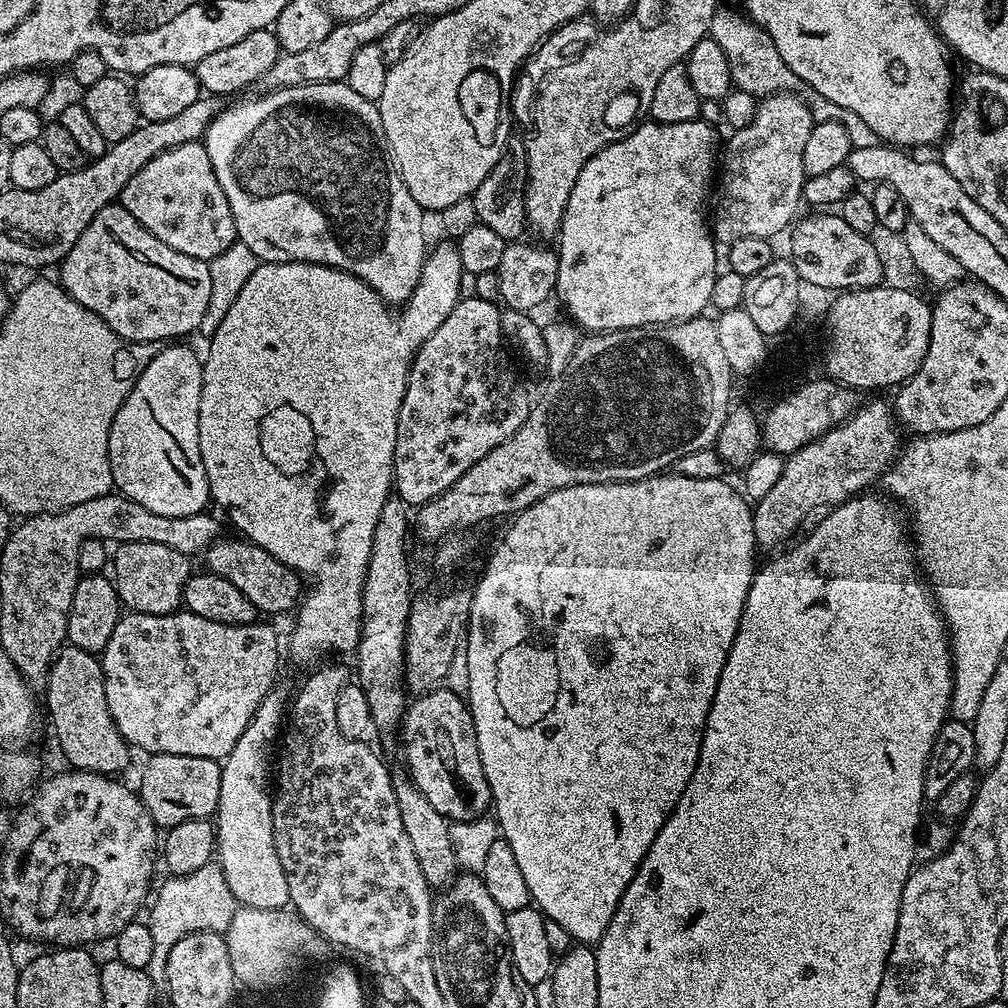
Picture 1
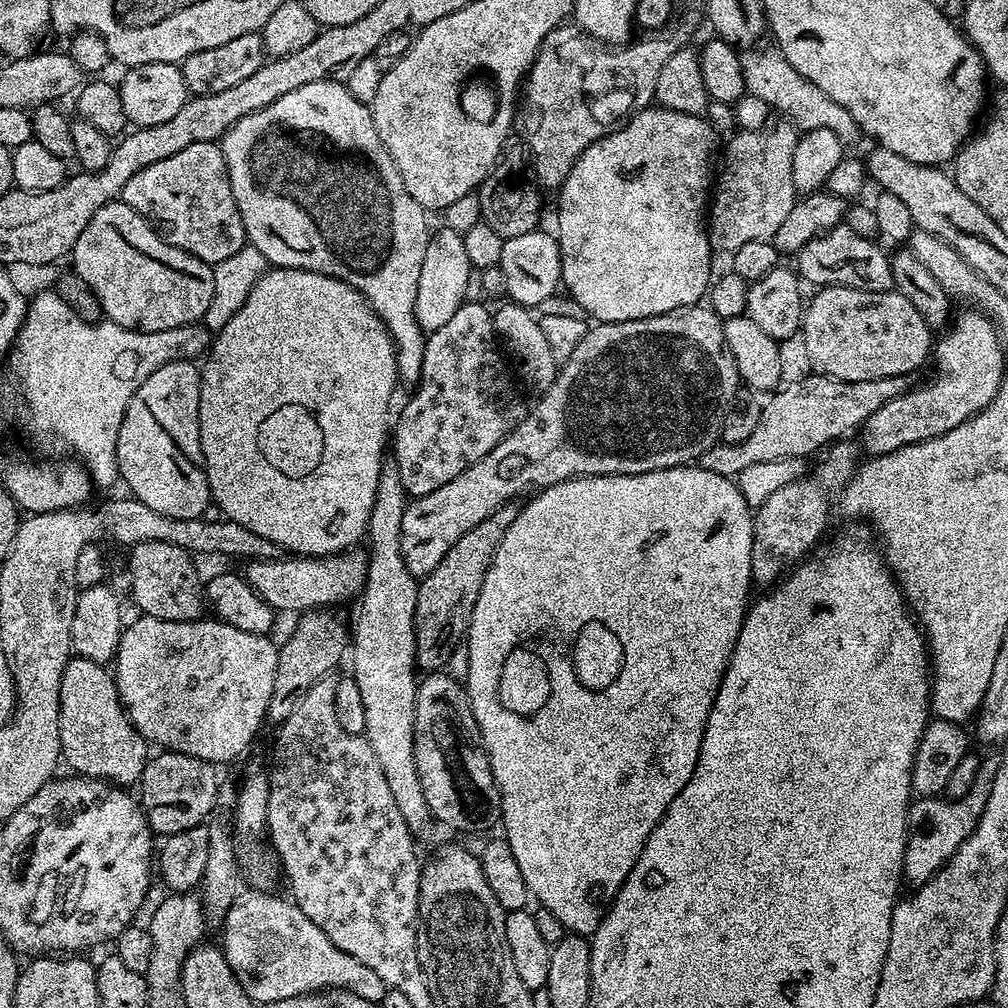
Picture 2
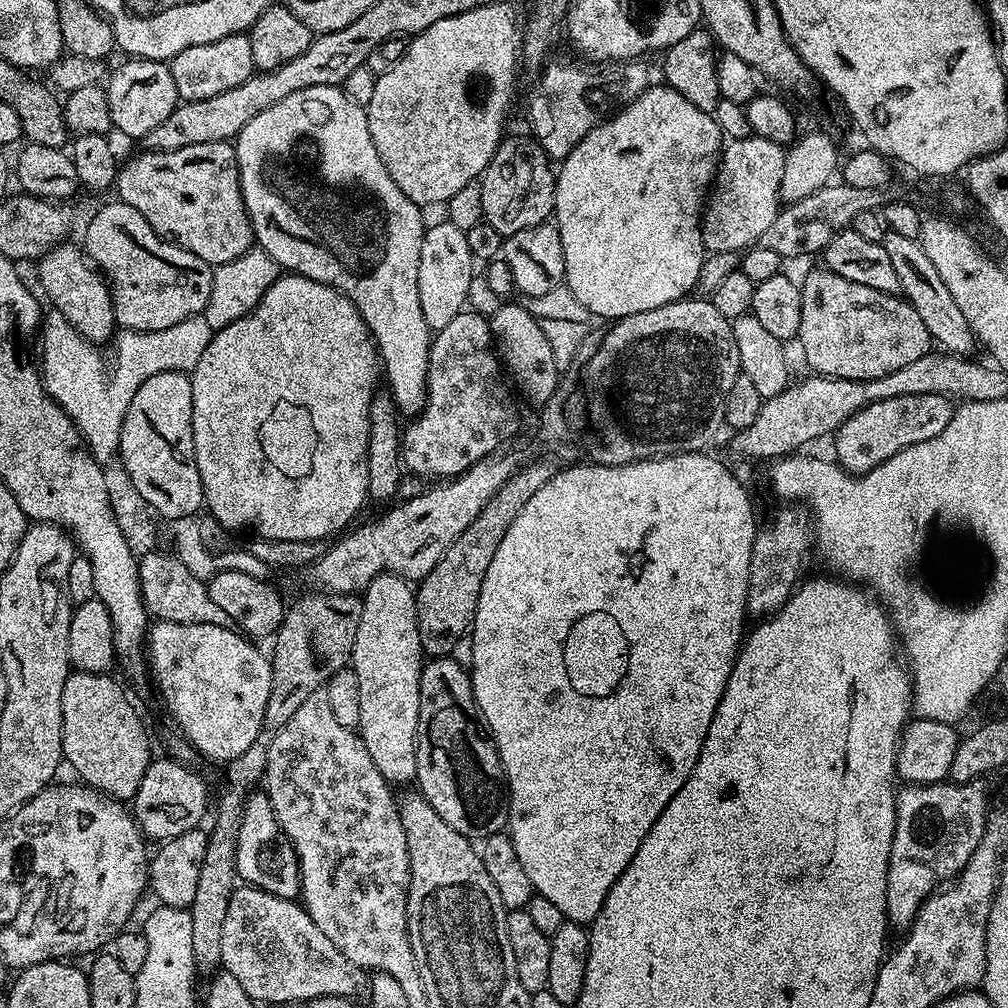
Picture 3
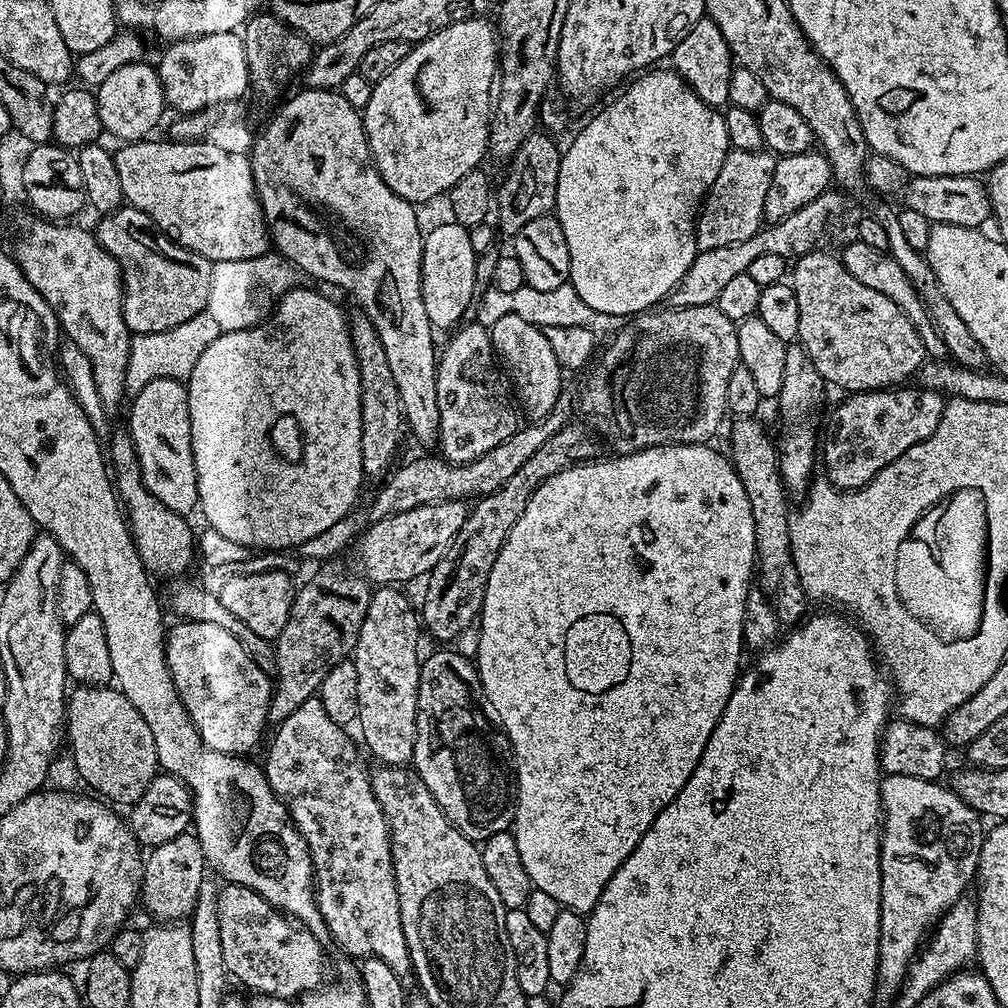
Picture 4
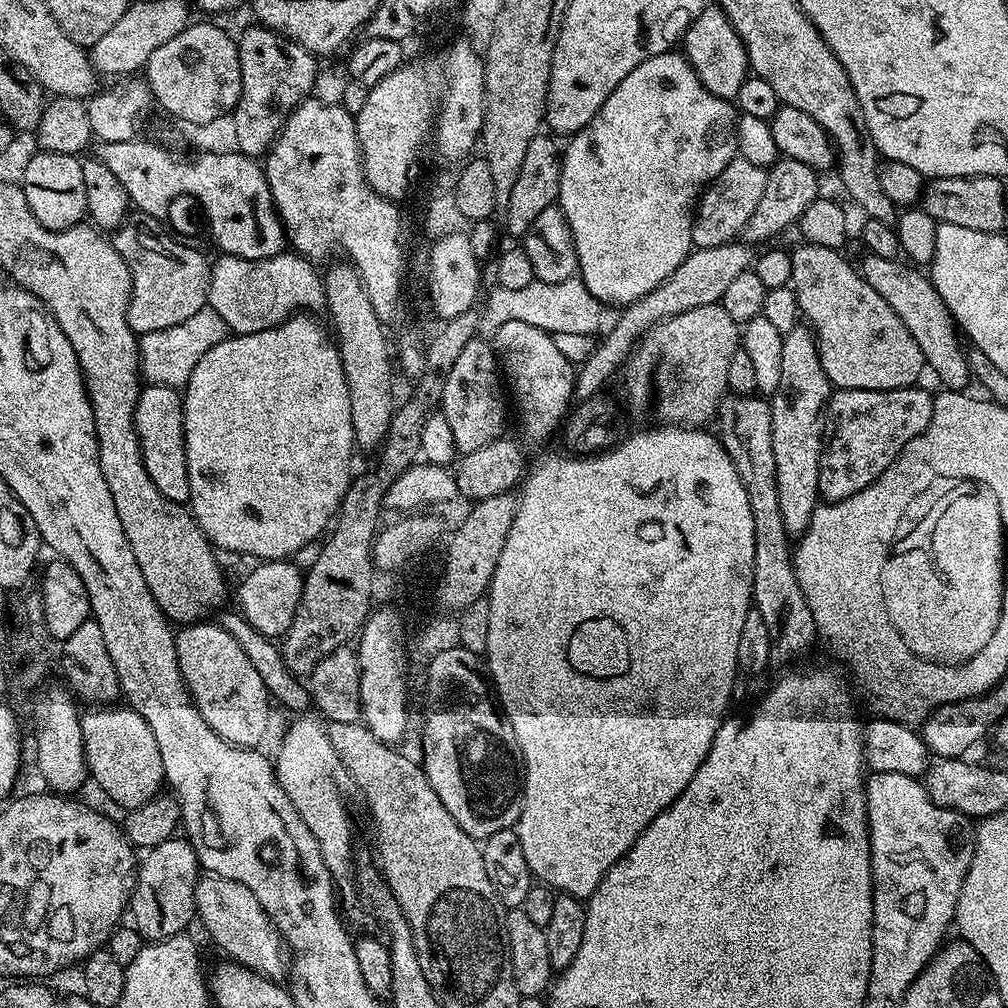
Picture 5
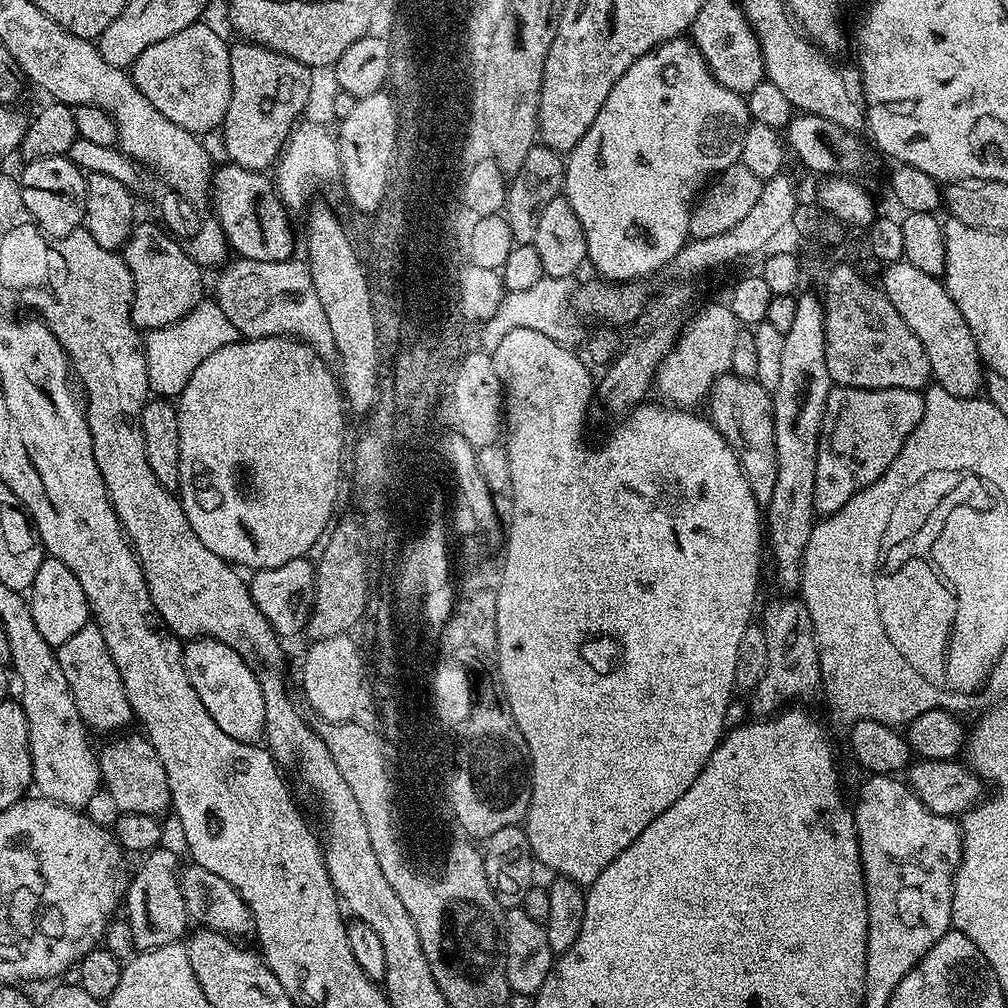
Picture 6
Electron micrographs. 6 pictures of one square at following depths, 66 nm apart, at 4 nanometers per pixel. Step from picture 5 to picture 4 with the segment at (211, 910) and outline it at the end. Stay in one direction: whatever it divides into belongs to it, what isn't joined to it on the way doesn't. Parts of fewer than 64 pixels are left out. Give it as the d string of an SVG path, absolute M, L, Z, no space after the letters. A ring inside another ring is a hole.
M225 883L219 889L217 898L219 933L222 936L223 957L228 975L233 981L241 980L253 993L261 996L277 996L283 1000L303 997L306 992L314 992L325 983L324 948L321 937L315 936L307 928L293 922L283 912L279 912L266 898L262 898L252 888L244 884Z

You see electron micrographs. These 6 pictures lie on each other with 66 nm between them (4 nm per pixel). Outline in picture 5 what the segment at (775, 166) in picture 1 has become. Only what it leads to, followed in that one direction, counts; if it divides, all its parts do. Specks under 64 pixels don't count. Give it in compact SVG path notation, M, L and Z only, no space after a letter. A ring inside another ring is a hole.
M737 158L724 165L724 168L718 174L718 178L704 189L694 209L692 218L693 245L696 248L716 247L735 241L743 233L746 222L750 222L750 217L754 214L754 209L758 207L758 202L762 202L762 194L766 194L767 181L767 171L754 166L754 162L746 162Z

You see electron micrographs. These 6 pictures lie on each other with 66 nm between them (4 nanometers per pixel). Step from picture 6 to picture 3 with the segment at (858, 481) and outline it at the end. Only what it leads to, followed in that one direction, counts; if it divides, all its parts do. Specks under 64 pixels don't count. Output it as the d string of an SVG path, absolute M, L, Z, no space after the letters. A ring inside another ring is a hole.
M938 394L899 396L874 402L858 410L858 414L846 418L844 425L836 429L835 463L849 474L863 474L874 470L882 462L894 458L894 454L906 450L906 446L914 446L918 442L926 442L926 438L942 434L942 430L946 430L950 422L953 411L953 401Z

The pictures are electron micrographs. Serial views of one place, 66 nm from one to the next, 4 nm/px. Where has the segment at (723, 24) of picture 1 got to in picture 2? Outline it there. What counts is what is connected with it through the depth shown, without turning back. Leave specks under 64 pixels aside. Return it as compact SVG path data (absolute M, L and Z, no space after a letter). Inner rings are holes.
M753 46L740 52L744 91L747 95L754 98L762 98L762 102L766 102L769 109L776 111L777 108L784 115L781 117L792 121L801 133L825 128L826 130L833 131L834 134L838 134L838 138L846 146L852 146L852 144L862 140L862 133L858 122L854 122L854 117L850 115L850 110L846 110L846 106L838 106L838 102L834 102L834 98L830 98L830 94L818 90L818 86L814 86L814 82L810 82L805 76L798 74L798 70L794 70L794 66L790 66L790 62L786 62L786 58L775 47L764 47Z

